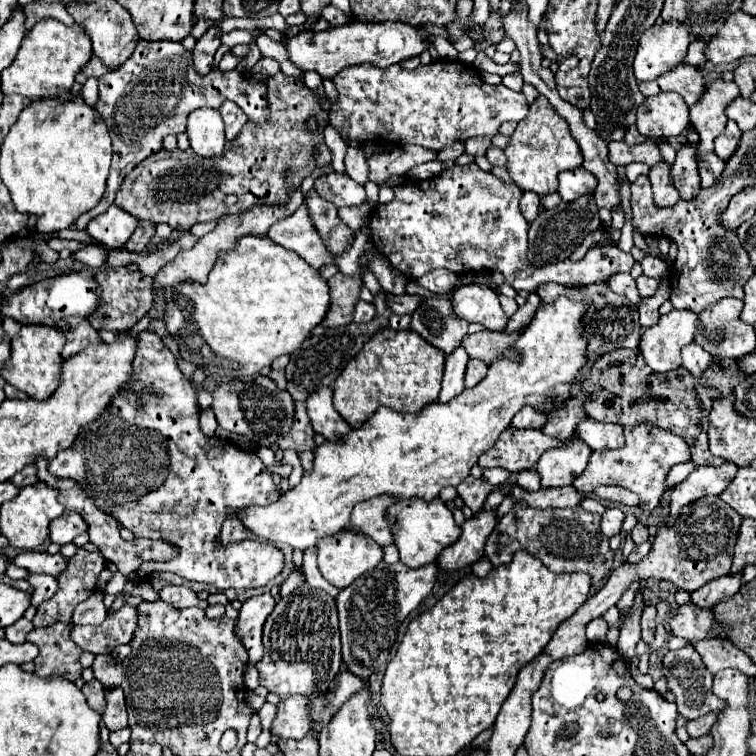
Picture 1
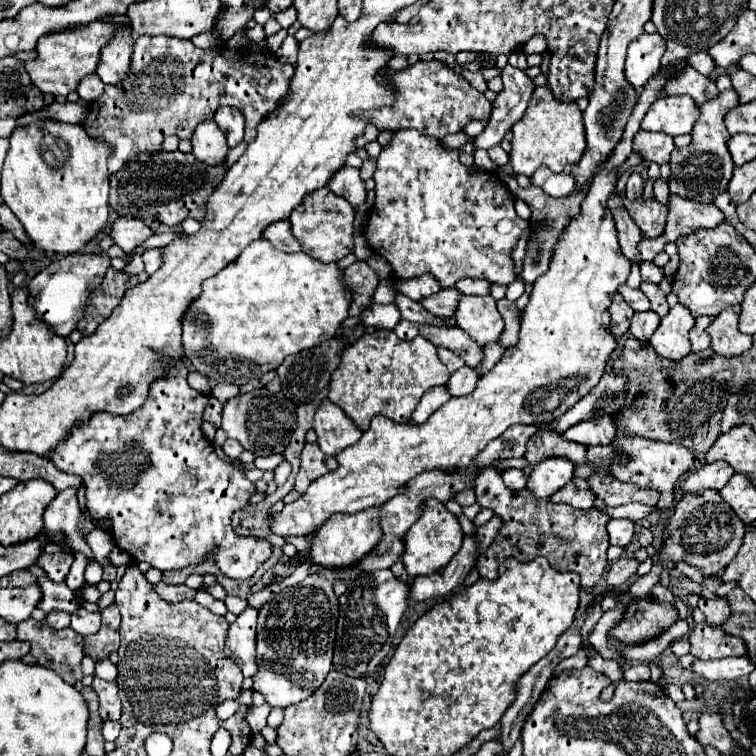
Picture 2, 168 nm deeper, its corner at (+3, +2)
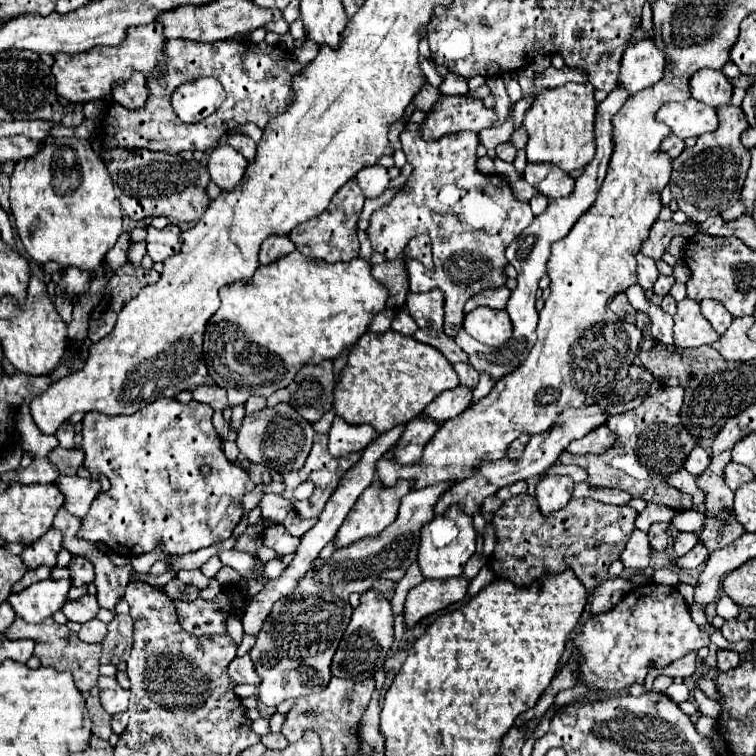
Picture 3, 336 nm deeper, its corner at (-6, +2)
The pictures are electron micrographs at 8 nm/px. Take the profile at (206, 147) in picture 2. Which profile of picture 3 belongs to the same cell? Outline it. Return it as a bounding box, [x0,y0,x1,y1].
[208,145,248,191]

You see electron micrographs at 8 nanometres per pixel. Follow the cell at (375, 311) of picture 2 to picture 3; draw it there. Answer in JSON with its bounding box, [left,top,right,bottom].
[392,311,418,337]

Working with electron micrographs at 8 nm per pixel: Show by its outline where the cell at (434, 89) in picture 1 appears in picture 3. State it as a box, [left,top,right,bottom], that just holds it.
[422,95,498,139]

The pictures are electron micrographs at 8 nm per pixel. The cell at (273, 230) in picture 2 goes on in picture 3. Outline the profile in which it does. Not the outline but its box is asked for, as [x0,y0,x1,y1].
[260,237,296,265]

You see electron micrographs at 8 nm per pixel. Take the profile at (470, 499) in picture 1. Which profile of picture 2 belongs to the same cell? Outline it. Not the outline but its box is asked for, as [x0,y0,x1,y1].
[475,469,609,587]

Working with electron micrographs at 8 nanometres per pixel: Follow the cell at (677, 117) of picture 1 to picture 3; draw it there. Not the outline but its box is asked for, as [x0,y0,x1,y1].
[656,99,718,139]

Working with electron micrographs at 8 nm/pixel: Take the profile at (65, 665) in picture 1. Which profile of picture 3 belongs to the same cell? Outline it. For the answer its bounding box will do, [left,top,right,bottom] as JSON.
[4,615,102,693]

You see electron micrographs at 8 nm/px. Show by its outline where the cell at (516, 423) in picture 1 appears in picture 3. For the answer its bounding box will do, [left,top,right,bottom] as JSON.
[508,435,530,459]

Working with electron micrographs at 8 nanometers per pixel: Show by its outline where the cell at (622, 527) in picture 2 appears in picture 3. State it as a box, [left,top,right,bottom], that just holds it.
[620,529,650,571]

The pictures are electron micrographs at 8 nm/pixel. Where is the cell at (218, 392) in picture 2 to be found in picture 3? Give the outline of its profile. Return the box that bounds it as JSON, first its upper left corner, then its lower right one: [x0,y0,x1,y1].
[192,385,228,411]

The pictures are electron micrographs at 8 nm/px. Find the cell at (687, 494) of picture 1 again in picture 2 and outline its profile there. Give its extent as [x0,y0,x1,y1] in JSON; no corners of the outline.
[679,461,733,493]

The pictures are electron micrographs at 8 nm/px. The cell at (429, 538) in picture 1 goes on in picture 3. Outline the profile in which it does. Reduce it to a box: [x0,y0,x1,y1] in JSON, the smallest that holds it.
[418,507,476,579]

